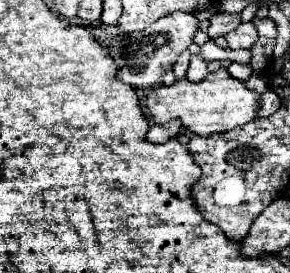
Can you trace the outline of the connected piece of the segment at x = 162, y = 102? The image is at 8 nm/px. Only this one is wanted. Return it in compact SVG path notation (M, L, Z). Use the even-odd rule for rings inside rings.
M220 68L198 84L182 78L172 86L160 86L146 96L146 104L156 124L166 124L172 118L180 118L186 130L198 136L212 136L214 132L226 132L234 126L252 122L256 118L256 110L260 108L260 92L250 90L246 82L232 78L226 68Z

